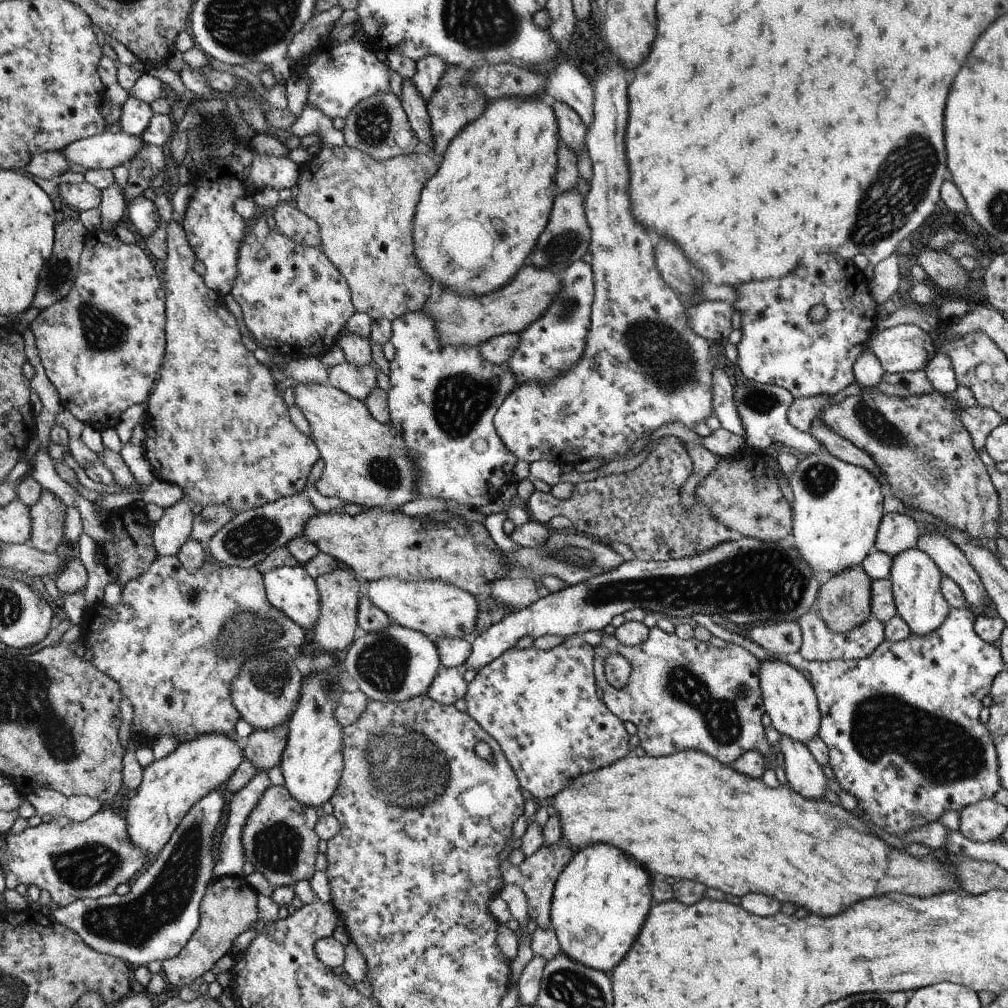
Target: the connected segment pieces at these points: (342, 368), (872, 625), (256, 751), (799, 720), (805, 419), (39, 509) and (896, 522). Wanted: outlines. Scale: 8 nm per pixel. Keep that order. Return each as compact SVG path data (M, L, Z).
M346 361L330 370L326 385L345 391L350 398L363 401L368 393L377 387L378 369L374 363L356 369Z
M806 612L798 618L798 626L800 626L802 645L798 650L798 653L805 660L822 662L830 660L861 660L870 656L877 650L877 647L885 642L885 624L877 620L875 617L869 617L866 622L861 626L846 632L845 634L839 634L838 632L832 632L826 622L822 620L822 614L818 612Z
M284 722L272 730L257 730L250 734L248 746L244 749L244 759L254 762L259 771L279 767L281 755L289 740L289 722Z
M781 660L760 662L760 689L765 714L770 717L772 726L782 736L808 746L812 738L818 736L822 714L818 708L816 692L804 674Z
M834 394L796 398L788 408L788 423L801 432L808 432L812 422L814 422L814 418L828 407L832 396Z
M43 489L40 500L29 508L33 528L28 543L36 550L53 554L64 538L64 502L50 490Z
M892 512L882 518L874 547L894 557L916 548L921 534L920 524L910 516Z

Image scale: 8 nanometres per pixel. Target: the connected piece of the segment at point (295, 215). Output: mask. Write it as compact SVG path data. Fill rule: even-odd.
M280 201L271 211L276 222L276 230L281 234L297 244L302 244L302 247L320 247L321 232L318 230L318 224L297 209L295 204Z

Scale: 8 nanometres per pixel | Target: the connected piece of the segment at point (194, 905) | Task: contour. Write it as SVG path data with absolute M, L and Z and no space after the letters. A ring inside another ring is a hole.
M220 788L196 802L169 844L134 880L128 894L79 899L69 906L52 905L50 917L80 934L90 948L120 958L135 968L178 956L201 922L201 902L214 877L214 830L220 822L222 806L224 796Z

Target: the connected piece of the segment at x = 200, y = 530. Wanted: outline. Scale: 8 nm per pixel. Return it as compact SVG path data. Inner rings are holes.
M228 504L206 506L200 514L194 517L191 536L197 542L206 545L214 537L214 534L224 528L234 516L236 516L236 512L232 512Z

